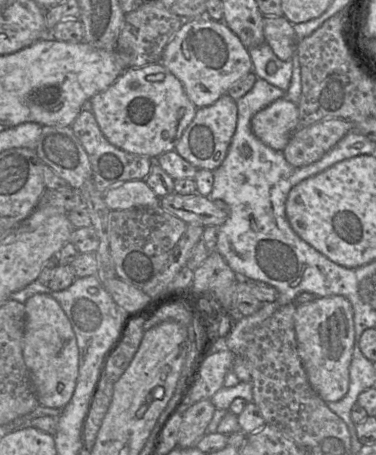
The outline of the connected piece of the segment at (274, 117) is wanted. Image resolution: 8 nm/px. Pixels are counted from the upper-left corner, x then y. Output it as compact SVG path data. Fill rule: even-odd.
M283 97L257 112L251 119L251 129L266 146L276 151L283 151L293 132L298 129L298 121L298 105Z

